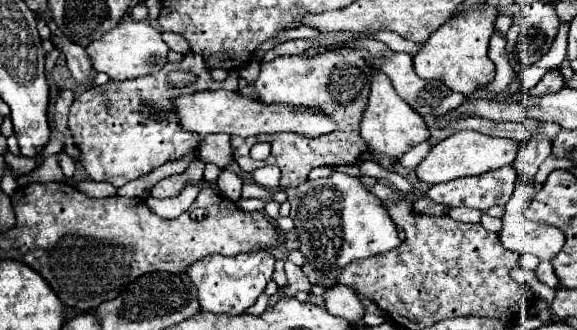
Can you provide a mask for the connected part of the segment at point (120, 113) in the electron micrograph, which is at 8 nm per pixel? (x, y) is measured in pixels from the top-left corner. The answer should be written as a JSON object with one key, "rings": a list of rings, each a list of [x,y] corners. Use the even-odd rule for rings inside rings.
{"rings":[[[187,53],[185,59],[177,61],[177,63],[167,63],[159,73],[155,75],[147,75],[147,77],[139,77],[139,79],[131,79],[131,81],[109,81],[103,87],[89,87],[85,89],[71,105],[71,113],[69,113],[69,129],[71,129],[71,137],[77,143],[77,149],[81,151],[81,167],[85,169],[87,177],[93,181],[107,181],[113,187],[123,187],[125,183],[139,179],[147,173],[151,173],[153,169],[161,167],[167,161],[177,161],[183,159],[185,155],[197,151],[197,147],[203,143],[205,137],[201,137],[199,133],[189,133],[185,129],[181,129],[181,121],[177,121],[177,113],[173,113],[173,97],[181,97],[187,93],[197,93],[197,91],[213,91],[213,89],[227,89],[227,91],[237,91],[237,73],[229,73],[229,77],[225,81],[213,81],[209,71],[205,69],[205,61],[201,59],[201,55],[197,53]],[[177,69],[185,69],[191,73],[197,73],[199,79],[197,83],[189,85],[189,91],[185,89],[171,89],[167,85],[167,73],[169,71],[177,71]]]}

